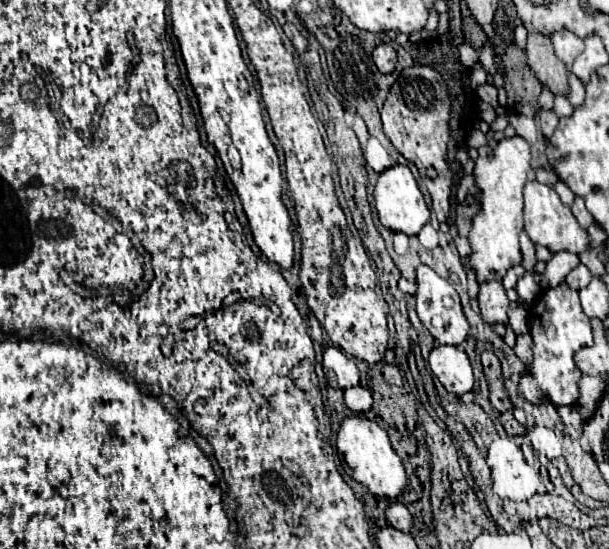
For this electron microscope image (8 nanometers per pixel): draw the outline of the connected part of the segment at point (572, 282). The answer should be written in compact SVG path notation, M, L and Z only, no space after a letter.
M579 264L577 268L573 268L569 274L567 274L567 284L571 286L571 288L575 288L575 290L581 290L581 288L585 288L589 282L591 282L591 278L593 278L593 274L589 272L589 268L585 266L585 264Z

